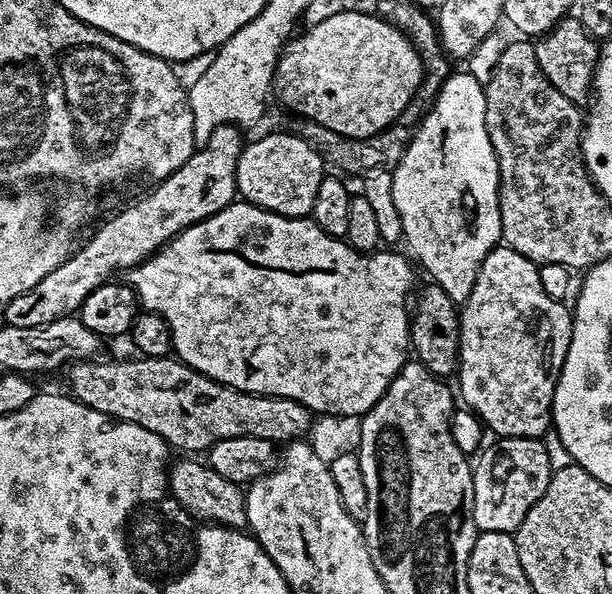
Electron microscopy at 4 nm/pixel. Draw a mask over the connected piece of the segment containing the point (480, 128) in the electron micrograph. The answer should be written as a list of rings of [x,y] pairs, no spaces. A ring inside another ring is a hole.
[[[454,72],[443,83],[436,97],[432,98],[433,109],[421,120],[420,125],[412,130],[409,146],[399,159],[399,163],[391,171],[393,175],[393,194],[395,195],[395,207],[399,211],[399,219],[403,219],[403,241],[409,244],[408,252],[412,260],[419,263],[429,272],[428,280],[434,285],[443,287],[449,298],[455,303],[464,303],[471,295],[471,289],[475,287],[475,279],[479,279],[479,267],[483,259],[487,259],[489,252],[501,241],[501,208],[499,207],[499,191],[501,190],[501,176],[499,175],[499,163],[495,151],[491,147],[491,139],[487,135],[487,123],[485,112],[487,111],[487,99],[485,98],[485,86],[479,80],[465,77],[461,73]]]

